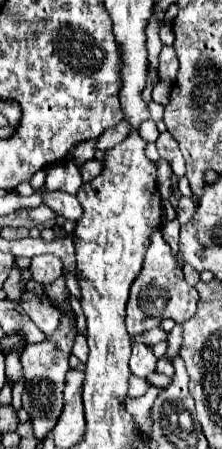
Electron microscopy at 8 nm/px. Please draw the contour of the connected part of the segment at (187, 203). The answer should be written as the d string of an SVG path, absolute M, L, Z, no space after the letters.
M182 196L179 200L179 207L177 207L177 220L181 225L185 225L191 219L196 210L196 202L193 197Z

